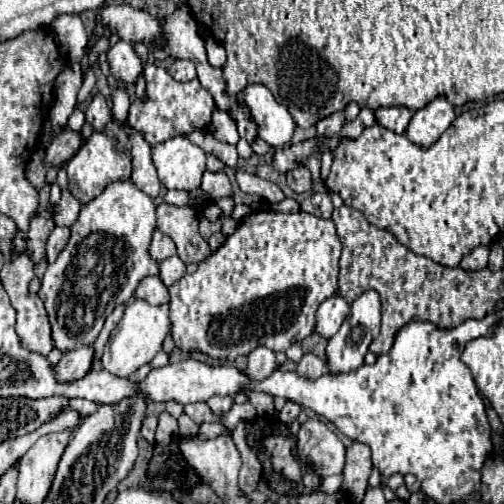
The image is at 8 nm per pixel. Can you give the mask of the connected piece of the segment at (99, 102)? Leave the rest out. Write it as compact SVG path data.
M96 92L92 96L92 102L86 110L86 120L94 126L94 130L102 130L106 126L106 122L112 120L112 114L110 114L110 108L106 104L106 96L102 92Z

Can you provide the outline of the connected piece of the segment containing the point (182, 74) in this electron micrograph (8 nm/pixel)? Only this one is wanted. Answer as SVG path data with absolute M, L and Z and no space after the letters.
M174 60L168 66L168 72L178 82L188 82L188 80L194 80L196 78L196 68L194 68L194 62L192 60Z

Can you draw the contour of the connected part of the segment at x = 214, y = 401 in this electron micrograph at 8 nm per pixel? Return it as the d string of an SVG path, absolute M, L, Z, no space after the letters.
M212 396L212 398L208 400L210 410L212 410L214 414L218 414L218 416L224 416L224 414L232 408L232 404L234 404L234 400L232 400L230 396Z

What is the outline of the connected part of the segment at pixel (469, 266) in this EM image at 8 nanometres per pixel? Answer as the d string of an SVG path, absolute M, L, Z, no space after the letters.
M488 246L474 248L466 258L462 258L460 268L462 270L482 270L482 268L486 268L486 264L488 264L488 252L490 252Z

